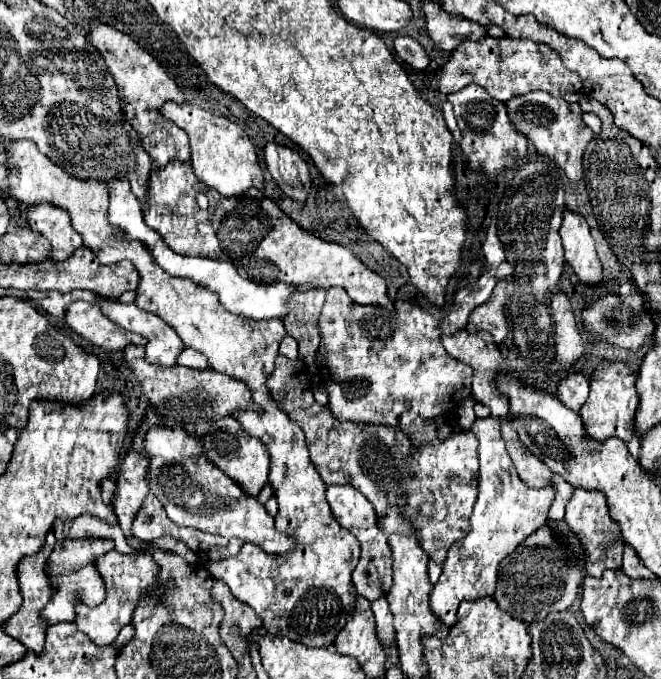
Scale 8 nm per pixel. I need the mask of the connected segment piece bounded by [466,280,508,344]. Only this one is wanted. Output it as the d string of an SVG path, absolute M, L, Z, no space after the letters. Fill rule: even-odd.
M500 280L496 284L490 300L472 310L466 330L468 332L486 330L486 332L490 332L494 336L496 344L502 344L502 340L508 334L506 316L504 316L504 296L506 296L506 282Z

